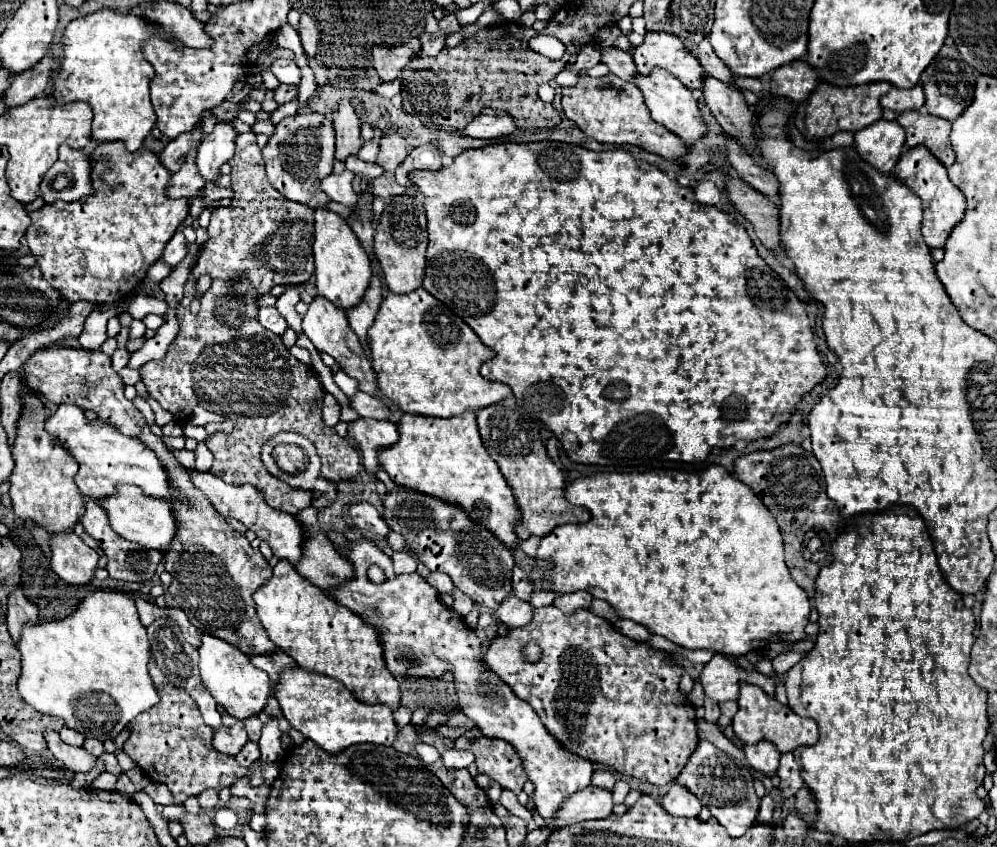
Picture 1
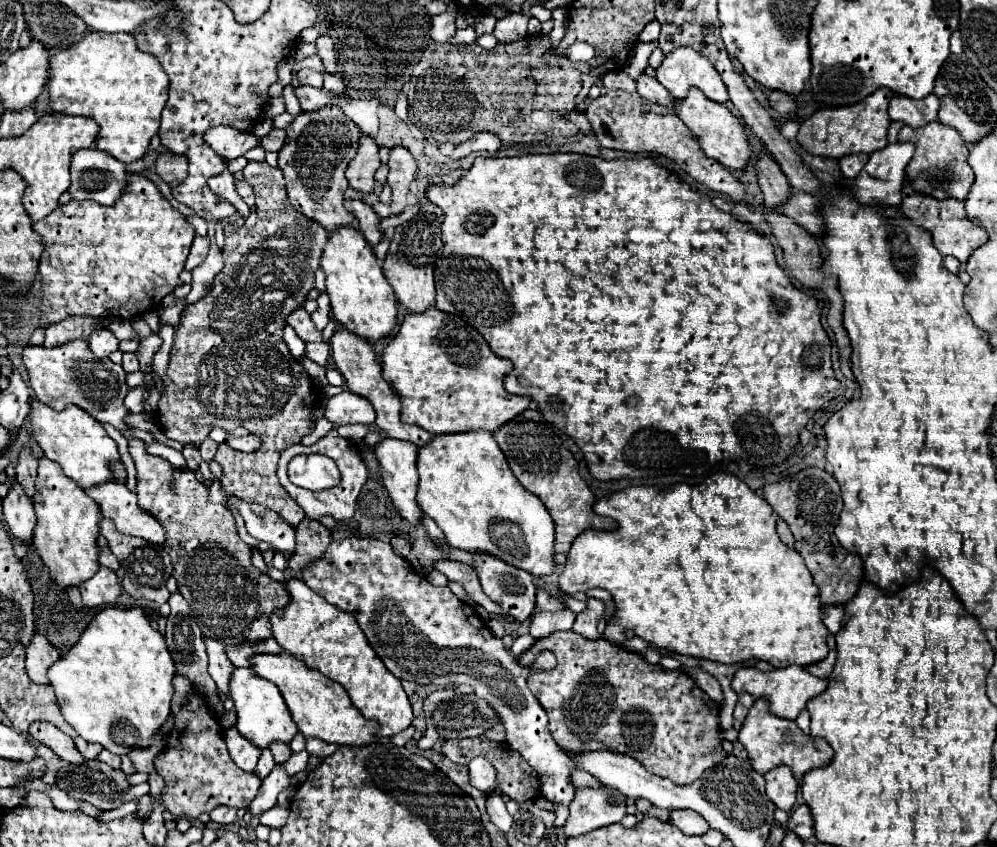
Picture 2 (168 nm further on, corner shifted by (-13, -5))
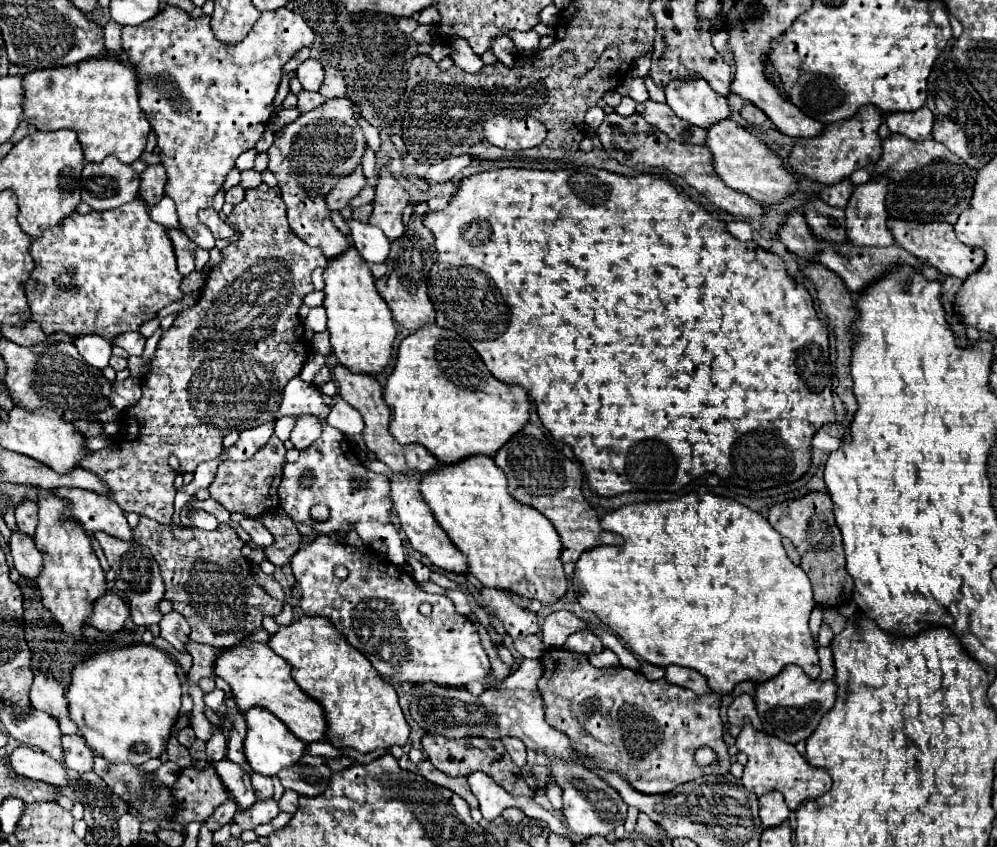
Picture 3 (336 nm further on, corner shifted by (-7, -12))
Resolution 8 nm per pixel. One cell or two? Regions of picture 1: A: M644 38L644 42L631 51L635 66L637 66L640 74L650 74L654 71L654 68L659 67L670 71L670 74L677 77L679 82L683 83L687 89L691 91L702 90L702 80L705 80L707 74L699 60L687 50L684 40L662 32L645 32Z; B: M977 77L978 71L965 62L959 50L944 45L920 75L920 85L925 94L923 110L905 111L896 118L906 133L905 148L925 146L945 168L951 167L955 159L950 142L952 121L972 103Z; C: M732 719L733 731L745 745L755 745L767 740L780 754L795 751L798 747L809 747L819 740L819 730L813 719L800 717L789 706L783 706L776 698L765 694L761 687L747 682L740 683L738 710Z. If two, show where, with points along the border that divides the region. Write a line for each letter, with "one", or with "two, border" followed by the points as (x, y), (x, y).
A: one
B: two, border (922, 110), (935, 116), (941, 116), (951, 122)
C: one

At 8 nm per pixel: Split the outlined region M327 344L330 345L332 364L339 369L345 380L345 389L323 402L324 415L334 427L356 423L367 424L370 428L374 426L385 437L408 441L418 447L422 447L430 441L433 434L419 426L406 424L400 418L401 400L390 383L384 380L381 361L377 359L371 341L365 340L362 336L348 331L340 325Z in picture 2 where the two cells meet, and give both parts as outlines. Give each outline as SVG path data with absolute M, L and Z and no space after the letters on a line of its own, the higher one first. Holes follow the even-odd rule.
M340 325L340 328L334 331L327 344L330 345L333 366L337 367L342 377L344 377L344 388L363 396L363 398L367 398L372 404L376 412L374 428L382 432L385 437L408 441L418 447L422 447L430 441L430 437L433 434L423 428L419 428L419 426L406 424L400 418L401 400L392 389L392 386L390 386L390 383L384 380L381 361L377 359L371 341L365 340L362 336L348 331L348 329Z
M348 389L342 390L324 400L324 415L332 422L334 427L347 424L367 424L370 428L374 426L376 412L367 398L350 392Z

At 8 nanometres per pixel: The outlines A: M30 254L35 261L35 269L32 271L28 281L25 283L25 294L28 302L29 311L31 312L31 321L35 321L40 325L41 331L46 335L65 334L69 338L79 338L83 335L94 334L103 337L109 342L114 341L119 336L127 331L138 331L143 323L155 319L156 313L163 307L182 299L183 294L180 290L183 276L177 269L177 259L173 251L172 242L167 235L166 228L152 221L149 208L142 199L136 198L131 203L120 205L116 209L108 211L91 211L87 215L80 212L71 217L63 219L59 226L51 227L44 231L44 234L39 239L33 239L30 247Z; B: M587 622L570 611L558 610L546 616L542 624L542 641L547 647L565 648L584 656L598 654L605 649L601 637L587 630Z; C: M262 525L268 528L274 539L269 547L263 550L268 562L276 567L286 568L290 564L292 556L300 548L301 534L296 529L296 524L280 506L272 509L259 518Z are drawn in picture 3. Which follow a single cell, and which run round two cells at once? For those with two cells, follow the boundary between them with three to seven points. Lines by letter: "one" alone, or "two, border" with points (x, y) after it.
A: one
B: two, border (586, 630), (582, 629), (573, 632), (563, 642), (563, 647)
C: one

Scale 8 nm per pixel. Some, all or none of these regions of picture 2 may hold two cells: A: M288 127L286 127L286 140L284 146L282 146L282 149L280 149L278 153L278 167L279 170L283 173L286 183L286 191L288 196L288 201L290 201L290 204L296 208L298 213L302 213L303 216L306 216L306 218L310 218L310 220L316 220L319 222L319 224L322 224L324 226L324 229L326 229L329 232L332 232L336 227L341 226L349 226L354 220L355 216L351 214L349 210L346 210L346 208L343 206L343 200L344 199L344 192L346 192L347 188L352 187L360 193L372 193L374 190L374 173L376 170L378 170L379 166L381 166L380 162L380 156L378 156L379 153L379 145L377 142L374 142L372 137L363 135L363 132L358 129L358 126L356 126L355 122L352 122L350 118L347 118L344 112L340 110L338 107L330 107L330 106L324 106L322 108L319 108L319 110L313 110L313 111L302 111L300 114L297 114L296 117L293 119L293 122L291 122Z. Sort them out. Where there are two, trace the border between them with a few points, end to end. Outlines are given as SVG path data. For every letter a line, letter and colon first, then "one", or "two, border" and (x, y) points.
A: two, border (363, 135), (358, 139), (355, 153), (345, 169), (344, 174), (349, 184)

